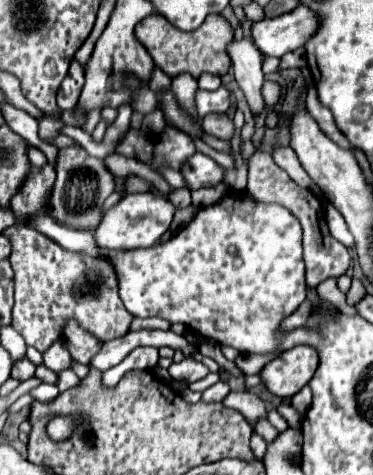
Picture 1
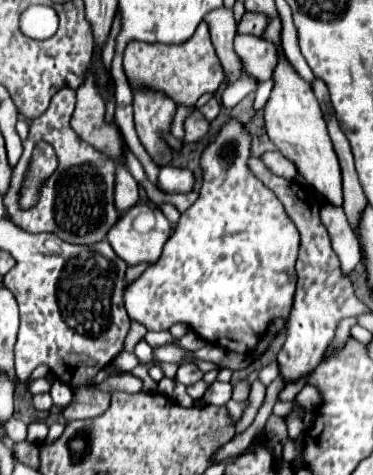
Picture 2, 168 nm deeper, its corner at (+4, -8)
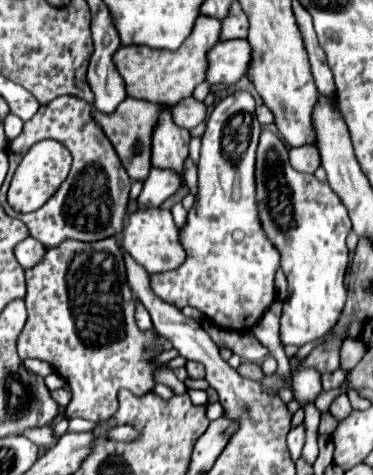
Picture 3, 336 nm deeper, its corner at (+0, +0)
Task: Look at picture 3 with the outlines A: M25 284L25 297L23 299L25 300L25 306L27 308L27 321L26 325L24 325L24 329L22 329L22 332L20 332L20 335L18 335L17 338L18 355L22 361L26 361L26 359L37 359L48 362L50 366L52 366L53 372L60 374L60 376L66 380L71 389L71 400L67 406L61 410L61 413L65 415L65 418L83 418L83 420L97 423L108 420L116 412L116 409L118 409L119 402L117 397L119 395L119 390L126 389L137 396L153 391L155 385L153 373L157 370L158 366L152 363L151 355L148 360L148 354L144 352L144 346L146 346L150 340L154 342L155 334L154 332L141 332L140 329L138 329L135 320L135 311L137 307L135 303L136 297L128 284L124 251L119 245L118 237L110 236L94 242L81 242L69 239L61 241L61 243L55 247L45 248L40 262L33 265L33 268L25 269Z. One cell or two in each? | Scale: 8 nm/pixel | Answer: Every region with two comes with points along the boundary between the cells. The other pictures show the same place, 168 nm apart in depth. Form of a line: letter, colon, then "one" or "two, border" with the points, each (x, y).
A: one

